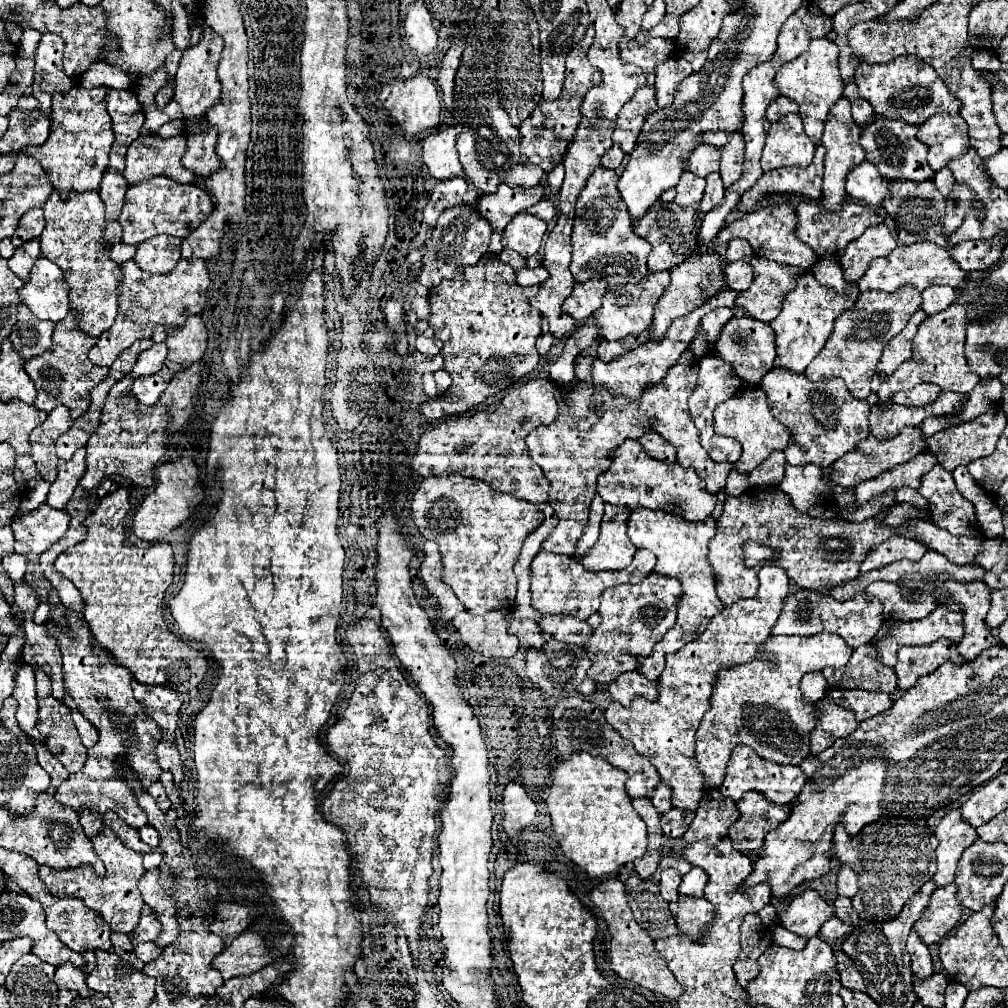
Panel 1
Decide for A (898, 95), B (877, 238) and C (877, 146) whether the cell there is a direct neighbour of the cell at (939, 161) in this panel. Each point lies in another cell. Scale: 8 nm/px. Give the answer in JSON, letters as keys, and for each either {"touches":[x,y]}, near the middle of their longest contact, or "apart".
{"A":{"touches":[938,112]},"B":"apart","C":{"touches":[927,149]}}

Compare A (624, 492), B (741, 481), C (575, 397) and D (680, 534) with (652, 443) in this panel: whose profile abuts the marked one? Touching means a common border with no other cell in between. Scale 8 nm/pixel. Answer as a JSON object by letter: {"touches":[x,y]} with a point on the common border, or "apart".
{"A":{"touches":[651,455]},"B":"apart","C":{"touches":[663,438]},"D":"apart"}

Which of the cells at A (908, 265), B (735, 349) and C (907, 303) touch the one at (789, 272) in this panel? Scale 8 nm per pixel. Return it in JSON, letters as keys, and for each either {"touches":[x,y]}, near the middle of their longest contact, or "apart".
{"A":"apart","B":{"touches":[756,319]},"C":"apart"}

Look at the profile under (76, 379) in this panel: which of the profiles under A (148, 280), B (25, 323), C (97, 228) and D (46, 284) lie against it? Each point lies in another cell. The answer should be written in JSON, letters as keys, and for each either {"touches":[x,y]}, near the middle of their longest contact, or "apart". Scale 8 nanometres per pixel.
{"A":{"touches":[91,360]},"B":{"touches":[49,345]},"C":{"touches":[80,328]},"D":{"touches":[63,318]}}

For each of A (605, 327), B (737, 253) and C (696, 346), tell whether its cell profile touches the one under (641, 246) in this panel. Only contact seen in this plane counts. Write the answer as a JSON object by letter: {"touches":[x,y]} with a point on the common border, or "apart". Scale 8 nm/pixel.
{"A":{"touches":[628,283]},"B":"apart","C":"apart"}

